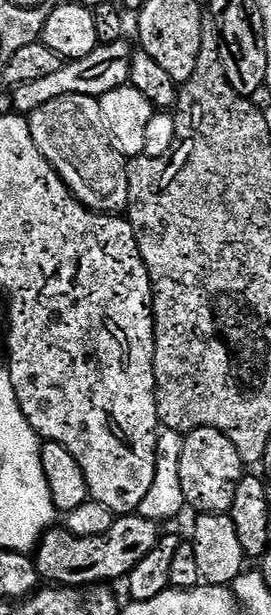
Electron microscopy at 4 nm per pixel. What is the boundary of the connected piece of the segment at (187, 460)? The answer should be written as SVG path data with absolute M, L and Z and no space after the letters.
M199 427L186 432L181 449L181 493L183 502L192 512L222 515L230 512L233 495L245 474L245 464L233 441L212 427Z

